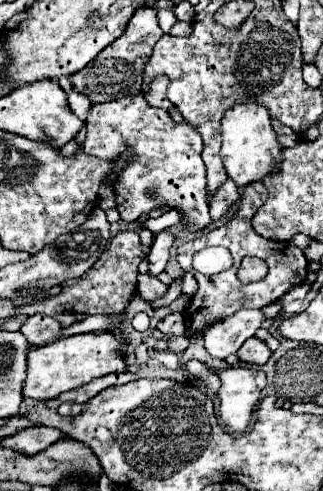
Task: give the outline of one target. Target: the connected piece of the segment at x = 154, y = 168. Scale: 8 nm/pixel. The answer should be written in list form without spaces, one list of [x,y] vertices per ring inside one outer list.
[[[126,96],[122,100],[92,104],[86,118],[86,140],[82,150],[86,154],[116,160],[124,146],[134,146],[132,164],[128,164],[114,184],[116,208],[126,222],[138,220],[142,214],[168,206],[184,212],[190,230],[202,230],[210,224],[206,168],[200,158],[202,138],[186,122],[174,122],[162,108],[146,104],[144,96]]]

